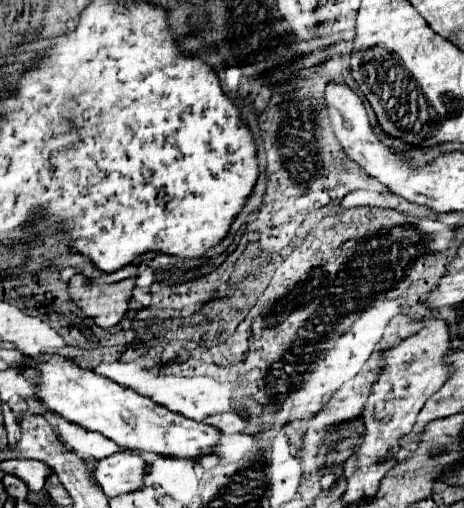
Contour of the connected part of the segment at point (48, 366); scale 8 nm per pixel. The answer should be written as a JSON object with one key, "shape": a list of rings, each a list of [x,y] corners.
{"shape":[[[59,354],[25,356],[19,366],[29,366],[39,372],[41,380],[35,386],[35,396],[47,406],[47,410],[87,430],[101,432],[103,436],[127,450],[193,458],[199,456],[203,450],[215,446],[215,440],[221,436],[217,428],[171,412],[165,406],[159,406],[141,394],[123,388],[113,380],[95,374],[93,370],[81,368],[77,362]]]}

